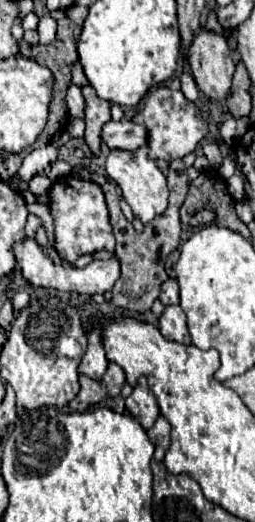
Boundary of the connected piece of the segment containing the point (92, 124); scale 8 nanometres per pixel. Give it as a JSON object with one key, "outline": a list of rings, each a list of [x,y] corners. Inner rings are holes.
{"outline":[[[85,85],[83,89],[85,97],[85,141],[93,155],[99,155],[101,151],[101,127],[111,119],[111,103],[105,99],[99,99],[91,85]]]}

